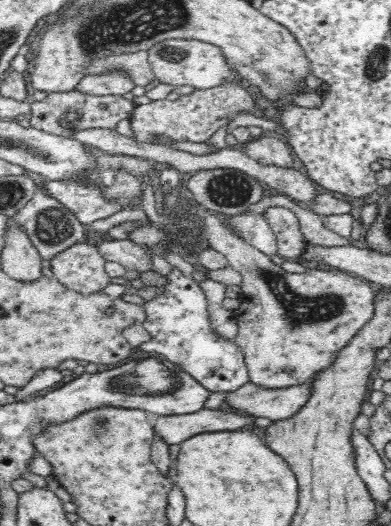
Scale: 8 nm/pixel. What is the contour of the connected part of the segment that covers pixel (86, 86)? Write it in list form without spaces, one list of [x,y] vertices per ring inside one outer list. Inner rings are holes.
[[[121,74],[86,75],[75,86],[75,90],[88,96],[123,96],[130,92],[135,84]]]

